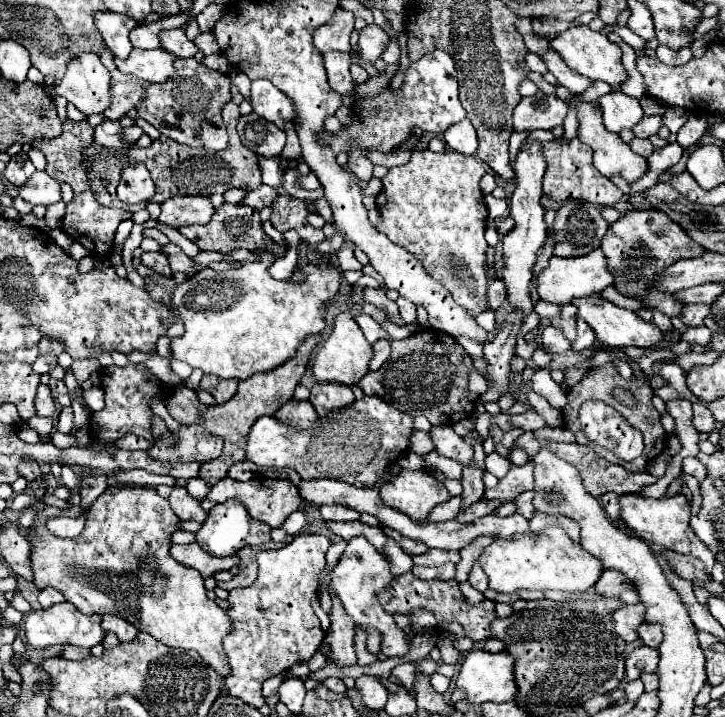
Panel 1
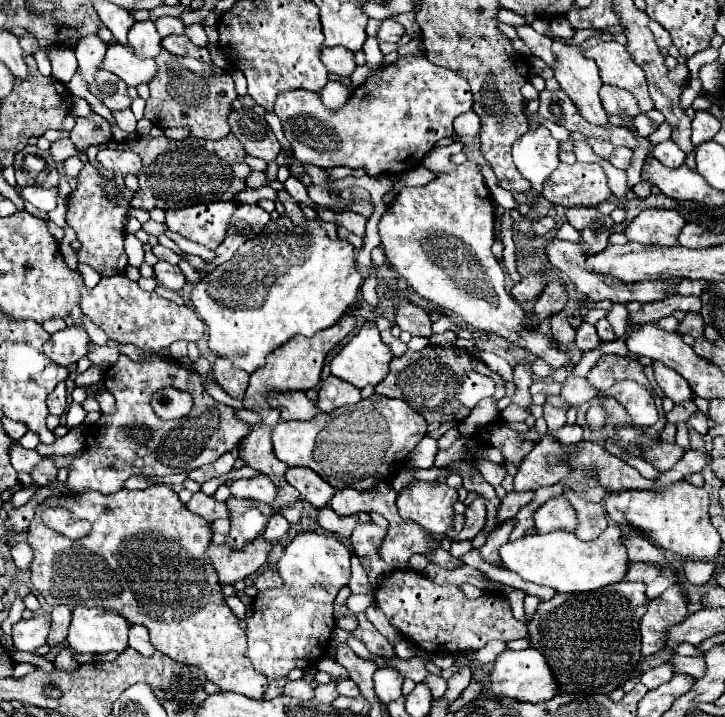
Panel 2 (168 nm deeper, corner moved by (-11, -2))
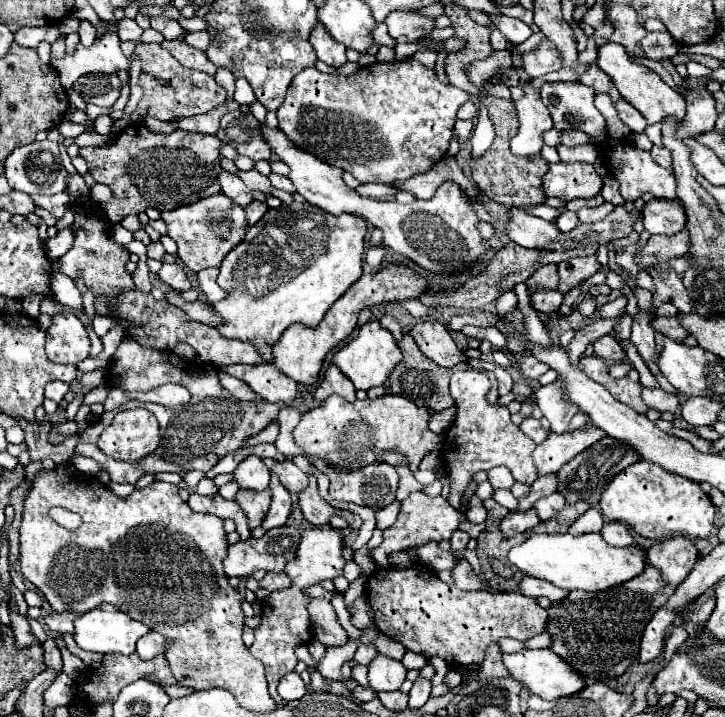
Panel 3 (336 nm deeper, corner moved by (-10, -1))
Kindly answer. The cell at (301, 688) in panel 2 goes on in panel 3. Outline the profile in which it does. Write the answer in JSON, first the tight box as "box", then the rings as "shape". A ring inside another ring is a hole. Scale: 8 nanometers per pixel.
{"box":[278,672,306,700],"shape":[[[290,672],[286,674],[280,684],[278,684],[278,694],[284,698],[284,700],[298,700],[306,694],[306,688],[304,688],[304,682],[302,678],[296,674],[296,672]]]}

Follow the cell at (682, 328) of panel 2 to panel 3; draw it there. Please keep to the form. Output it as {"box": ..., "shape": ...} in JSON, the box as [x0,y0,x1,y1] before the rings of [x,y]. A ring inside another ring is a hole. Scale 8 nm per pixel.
{"box":[652,316,688,342],"shape":[[[674,316],[674,318],[654,318],[652,326],[654,326],[656,330],[660,330],[664,336],[670,336],[670,338],[674,338],[674,340],[678,340],[678,342],[682,342],[682,340],[688,336],[686,328],[678,322],[676,316]]]}

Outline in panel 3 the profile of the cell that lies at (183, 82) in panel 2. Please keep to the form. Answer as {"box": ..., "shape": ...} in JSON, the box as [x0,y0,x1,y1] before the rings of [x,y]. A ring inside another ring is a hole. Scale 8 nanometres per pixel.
{"box":[136,44,226,122],"shape":[[[138,44],[136,54],[142,58],[140,86],[144,88],[144,98],[138,102],[136,108],[140,116],[176,122],[186,116],[212,112],[226,102],[226,90],[214,80],[214,76],[198,70],[186,70],[160,44]]]}

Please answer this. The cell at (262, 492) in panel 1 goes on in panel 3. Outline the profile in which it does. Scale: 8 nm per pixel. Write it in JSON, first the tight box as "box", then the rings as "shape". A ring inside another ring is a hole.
{"box":[234,456,270,490],"shape":[[[250,456],[238,466],[238,470],[234,470],[234,480],[242,490],[266,490],[270,472],[258,456]]]}

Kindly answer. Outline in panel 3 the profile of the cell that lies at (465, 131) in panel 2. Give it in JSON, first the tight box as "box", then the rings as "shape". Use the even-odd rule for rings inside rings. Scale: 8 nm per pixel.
{"box":[458,100,478,120],"shape":[[[472,100],[462,104],[460,110],[458,110],[458,118],[460,120],[476,120],[476,116],[478,116],[478,108],[476,108],[476,104]]]}

